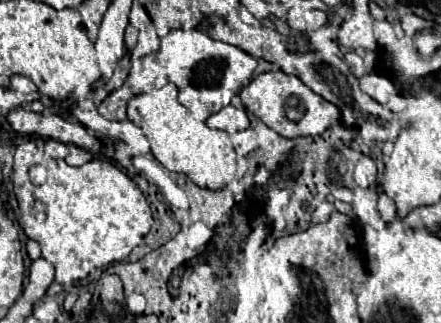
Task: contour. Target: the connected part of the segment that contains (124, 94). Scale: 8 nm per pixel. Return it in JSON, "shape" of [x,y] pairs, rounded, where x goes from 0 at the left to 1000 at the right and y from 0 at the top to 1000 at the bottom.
{"shape":[[[274,272],[274,279],[261,279],[256,291],[247,291],[229,322],[224,322],[224,347],[238,359],[238,365],[252,365],[252,372],[279,372],[288,365],[283,341],[288,341],[288,322],[297,310],[302,285],[293,272]]]}

